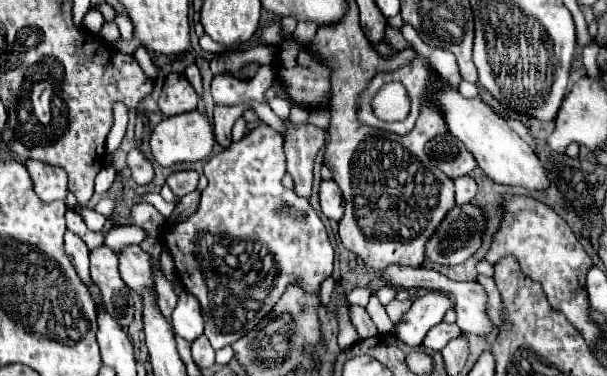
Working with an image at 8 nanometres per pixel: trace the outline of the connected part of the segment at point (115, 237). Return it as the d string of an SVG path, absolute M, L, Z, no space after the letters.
M123 224L123 228L113 228L107 236L105 236L105 244L119 256L121 250L133 246L133 244L141 244L147 238L145 230L141 230L139 226L131 226L131 224Z

